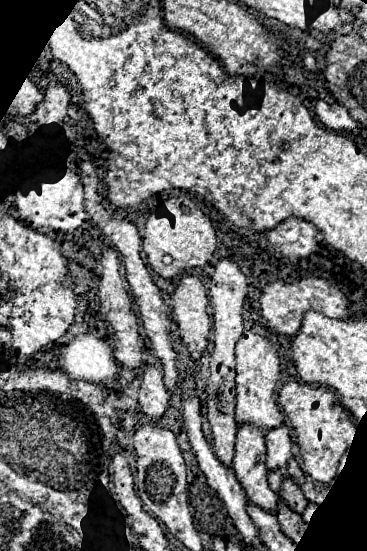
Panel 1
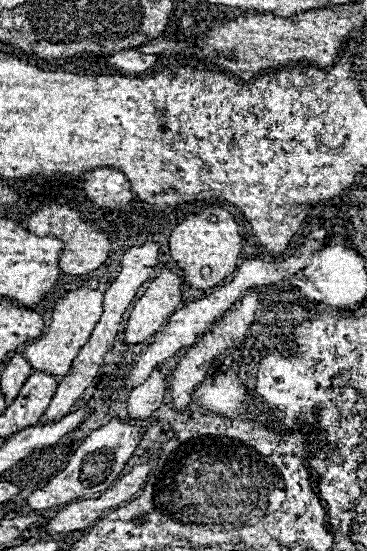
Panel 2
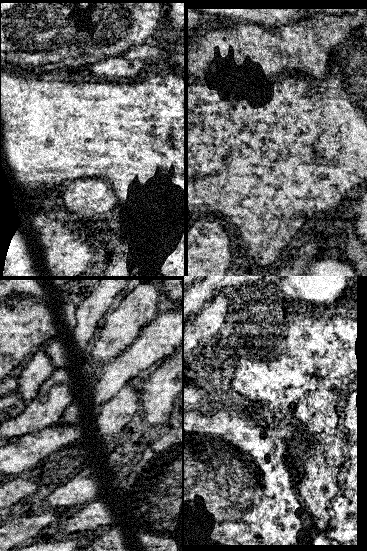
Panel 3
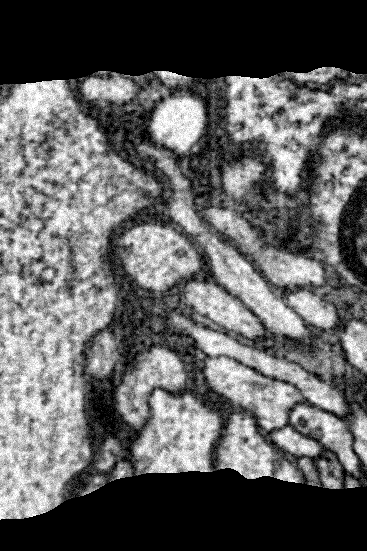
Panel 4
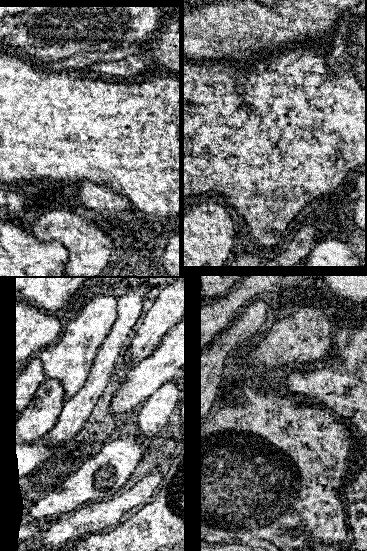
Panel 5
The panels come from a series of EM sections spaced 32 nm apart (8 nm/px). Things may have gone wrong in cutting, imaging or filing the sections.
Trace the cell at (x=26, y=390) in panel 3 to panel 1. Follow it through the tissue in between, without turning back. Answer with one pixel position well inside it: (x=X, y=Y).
(x=277, y=440)

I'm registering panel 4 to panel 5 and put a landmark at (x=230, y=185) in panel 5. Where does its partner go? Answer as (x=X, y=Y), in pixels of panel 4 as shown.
(x=101, y=230)

